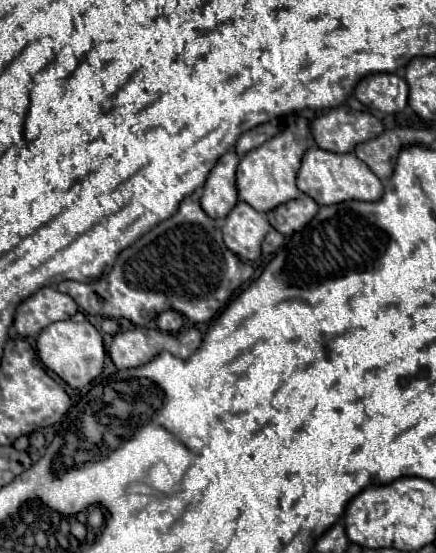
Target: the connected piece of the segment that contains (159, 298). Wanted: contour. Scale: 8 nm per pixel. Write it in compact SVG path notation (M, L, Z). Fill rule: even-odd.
M193 193L183 199L179 211L173 217L165 219L153 231L137 239L137 243L121 251L105 281L99 279L87 285L77 281L63 281L57 285L57 289L73 297L79 303L79 307L89 315L101 315L111 319L125 317L125 319L131 319L135 325L147 325L147 315L155 315L173 307L193 323L205 323L205 321L211 321L217 315L217 311L229 303L231 295L241 287L241 283L249 281L251 275L253 275L253 267L249 265L243 267L243 263L235 253L231 253L229 249L225 251L221 231L215 227L213 219L209 219L205 211L201 211L199 197L197 193Z

